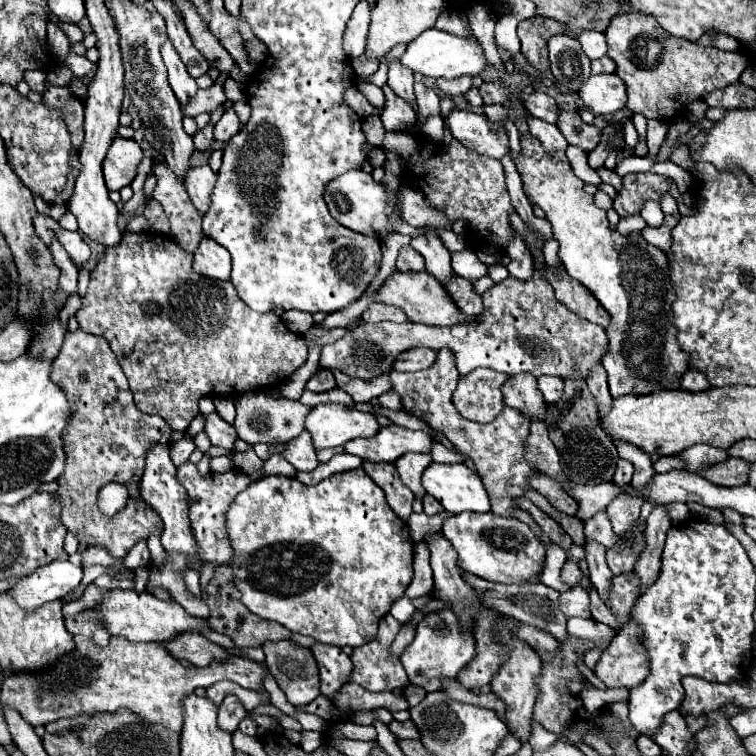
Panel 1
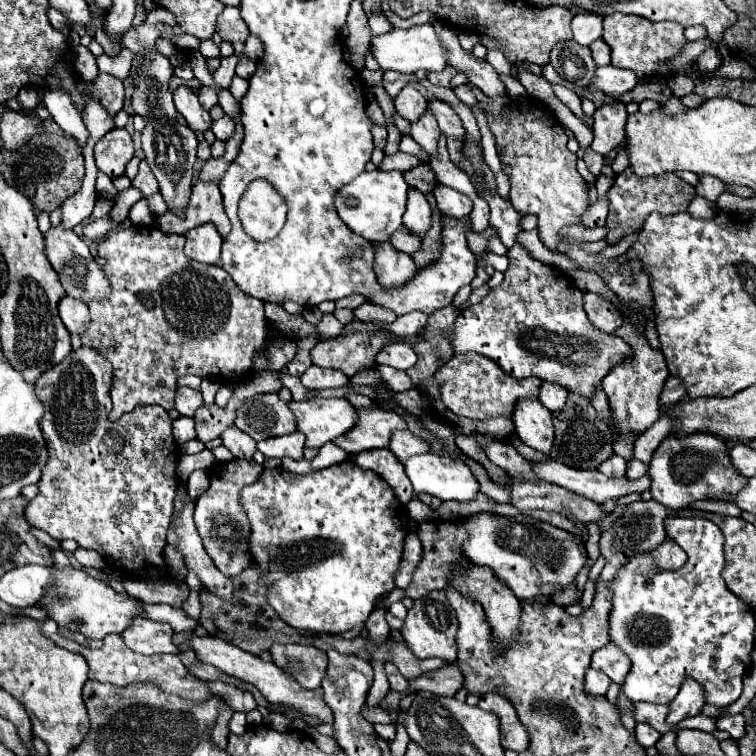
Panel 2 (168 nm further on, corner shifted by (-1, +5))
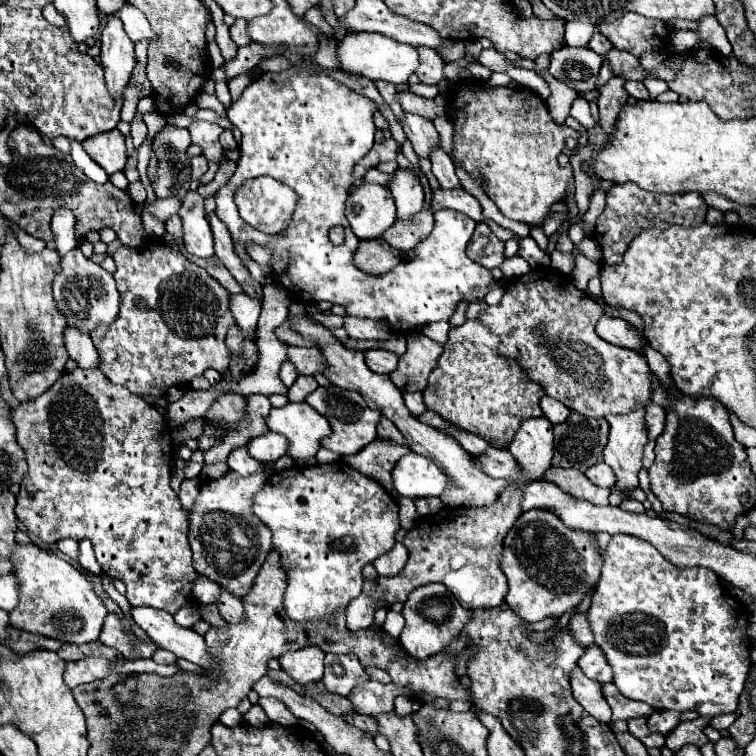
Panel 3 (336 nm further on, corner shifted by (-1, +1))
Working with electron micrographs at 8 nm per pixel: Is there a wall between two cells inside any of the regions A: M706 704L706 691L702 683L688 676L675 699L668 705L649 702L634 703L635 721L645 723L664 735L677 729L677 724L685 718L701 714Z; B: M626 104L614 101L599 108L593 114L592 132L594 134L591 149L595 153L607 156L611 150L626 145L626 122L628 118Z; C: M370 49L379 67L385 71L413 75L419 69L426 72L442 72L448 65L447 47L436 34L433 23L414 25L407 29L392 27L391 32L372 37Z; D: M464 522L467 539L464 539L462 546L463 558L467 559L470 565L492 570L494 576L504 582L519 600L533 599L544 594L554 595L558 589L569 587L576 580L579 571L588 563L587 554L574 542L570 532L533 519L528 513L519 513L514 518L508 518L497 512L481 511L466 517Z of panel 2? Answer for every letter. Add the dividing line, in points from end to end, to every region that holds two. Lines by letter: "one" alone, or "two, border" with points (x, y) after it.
A: two, border (668, 704), (666, 720), (676, 728)
B: one
C: one
D: one

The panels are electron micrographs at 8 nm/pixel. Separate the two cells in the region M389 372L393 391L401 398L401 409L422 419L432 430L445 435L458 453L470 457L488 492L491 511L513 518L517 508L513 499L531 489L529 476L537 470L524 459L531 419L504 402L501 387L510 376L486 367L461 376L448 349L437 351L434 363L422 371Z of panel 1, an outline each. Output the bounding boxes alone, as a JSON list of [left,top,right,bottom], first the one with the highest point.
[[389,349,537,518],[451,367,509,423]]

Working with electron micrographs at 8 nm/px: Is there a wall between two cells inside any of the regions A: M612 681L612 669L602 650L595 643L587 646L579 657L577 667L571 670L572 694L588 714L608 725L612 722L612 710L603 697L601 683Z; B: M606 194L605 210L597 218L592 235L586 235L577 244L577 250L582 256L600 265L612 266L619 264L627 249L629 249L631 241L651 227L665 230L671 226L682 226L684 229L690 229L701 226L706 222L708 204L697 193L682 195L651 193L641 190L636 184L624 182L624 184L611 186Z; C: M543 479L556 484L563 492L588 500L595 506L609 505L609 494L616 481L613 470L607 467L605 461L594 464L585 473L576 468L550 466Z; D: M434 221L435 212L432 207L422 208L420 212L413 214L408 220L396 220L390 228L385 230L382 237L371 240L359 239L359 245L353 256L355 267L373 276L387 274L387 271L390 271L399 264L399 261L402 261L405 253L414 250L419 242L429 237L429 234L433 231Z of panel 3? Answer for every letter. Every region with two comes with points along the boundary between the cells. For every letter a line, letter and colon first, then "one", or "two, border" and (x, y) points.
A: two, border (577, 667), (588, 677), (600, 683)
B: two, border (591, 236), (600, 249), (602, 264)
C: two, border (584, 473), (596, 485), (610, 489)
D: two, border (381, 237), (393, 247), (404, 254)

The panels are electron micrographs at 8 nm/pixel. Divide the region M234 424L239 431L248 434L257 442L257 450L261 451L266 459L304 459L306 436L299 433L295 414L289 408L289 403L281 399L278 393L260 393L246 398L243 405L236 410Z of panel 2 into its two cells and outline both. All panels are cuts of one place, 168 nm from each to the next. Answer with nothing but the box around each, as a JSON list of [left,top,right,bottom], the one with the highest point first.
[[234,393,298,443],[257,431,306,460]]

